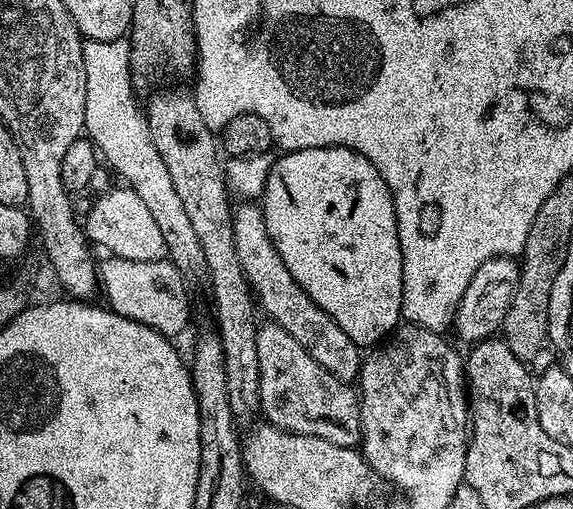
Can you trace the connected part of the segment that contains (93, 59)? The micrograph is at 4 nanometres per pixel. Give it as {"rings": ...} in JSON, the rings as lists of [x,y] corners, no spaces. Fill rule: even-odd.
{"rings":[[[88,40],[82,41],[82,57],[84,58],[84,78],[86,79],[86,101],[84,102],[85,135],[94,143],[98,155],[103,161],[110,163],[110,168],[118,176],[123,176],[125,187],[131,188],[140,196],[141,201],[148,206],[153,221],[160,229],[161,236],[154,236],[155,224],[84,224],[84,233],[91,245],[99,244],[107,248],[111,256],[123,256],[135,259],[136,262],[147,262],[152,259],[168,259],[182,272],[186,278],[203,275],[206,263],[204,250],[200,250],[200,238],[192,231],[192,221],[184,211],[175,188],[172,177],[168,174],[168,166],[164,166],[164,158],[160,158],[160,150],[150,137],[145,111],[134,101],[136,89],[130,74],[130,41],[120,40]]]}

